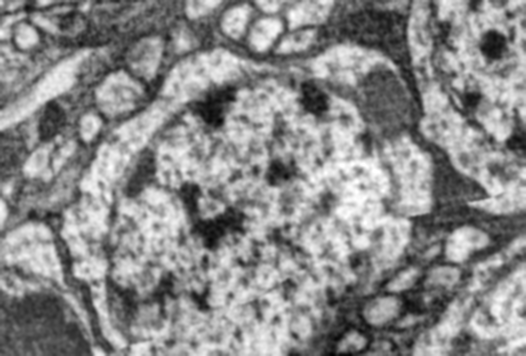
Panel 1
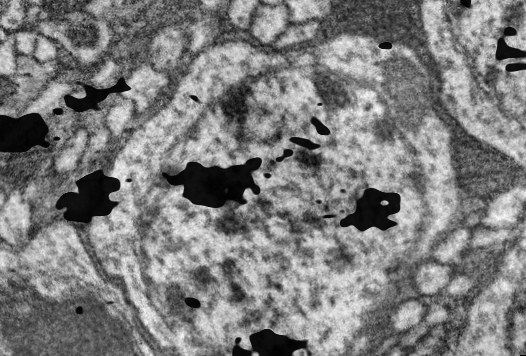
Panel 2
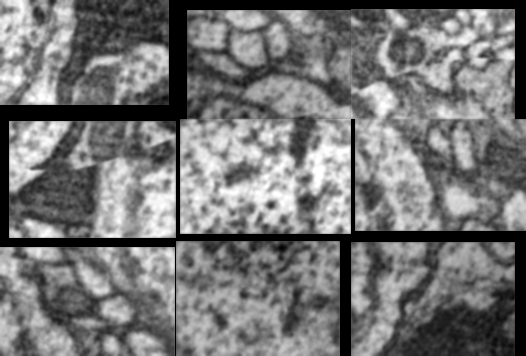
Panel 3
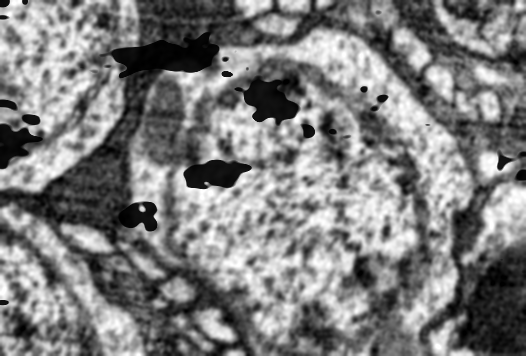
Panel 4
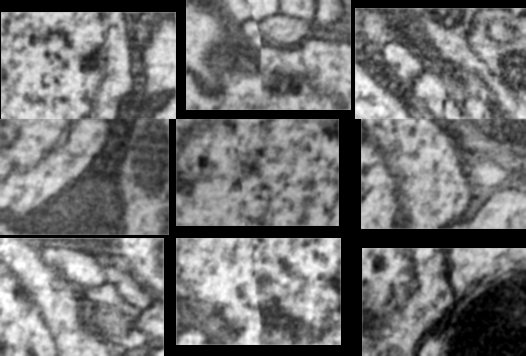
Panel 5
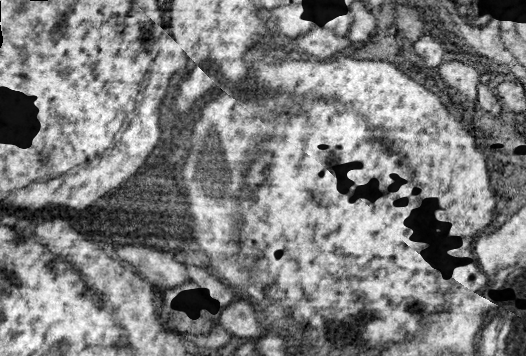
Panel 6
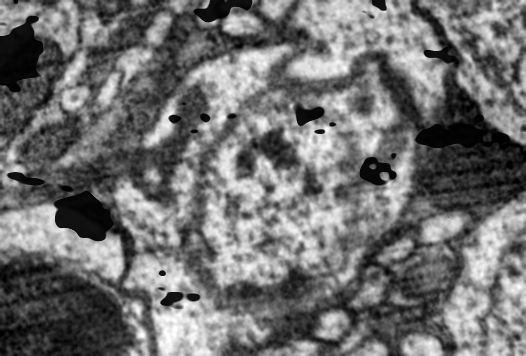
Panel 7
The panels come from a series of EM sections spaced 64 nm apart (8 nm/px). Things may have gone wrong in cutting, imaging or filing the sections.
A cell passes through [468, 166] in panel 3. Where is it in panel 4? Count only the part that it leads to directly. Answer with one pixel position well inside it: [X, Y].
[489, 104]

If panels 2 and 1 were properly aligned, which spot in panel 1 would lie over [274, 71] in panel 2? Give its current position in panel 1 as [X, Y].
[259, 80]

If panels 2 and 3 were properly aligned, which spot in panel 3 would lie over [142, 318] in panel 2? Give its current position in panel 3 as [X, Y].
[389, 339]

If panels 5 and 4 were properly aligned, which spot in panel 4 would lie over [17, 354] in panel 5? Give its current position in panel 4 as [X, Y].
[48, 320]

